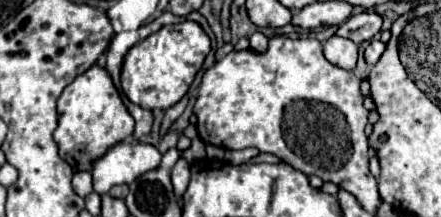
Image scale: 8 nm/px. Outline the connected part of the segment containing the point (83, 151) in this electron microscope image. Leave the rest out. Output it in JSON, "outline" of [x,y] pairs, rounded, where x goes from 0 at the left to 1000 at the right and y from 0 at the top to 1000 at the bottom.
{"outline":[[[211,304],[143,415],[134,452],[134,571],[120,608],[120,645],[134,673],[134,719],[166,774],[166,793],[202,793],[211,747],[247,682],[293,645],[302,590],[306,562],[279,488],[243,323]]]}

